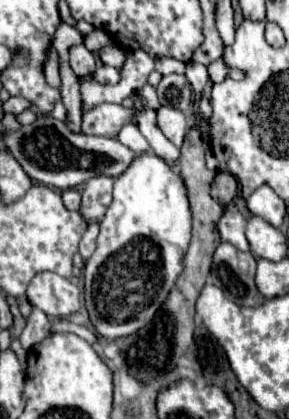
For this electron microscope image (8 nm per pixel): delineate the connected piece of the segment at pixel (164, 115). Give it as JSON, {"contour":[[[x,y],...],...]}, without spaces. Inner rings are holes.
{"contour":[[[160,108],[158,110],[158,126],[160,130],[164,132],[164,136],[176,146],[176,148],[182,148],[182,142],[184,142],[184,136],[188,132],[188,126],[186,126],[186,118],[180,110],[176,108]]]}

